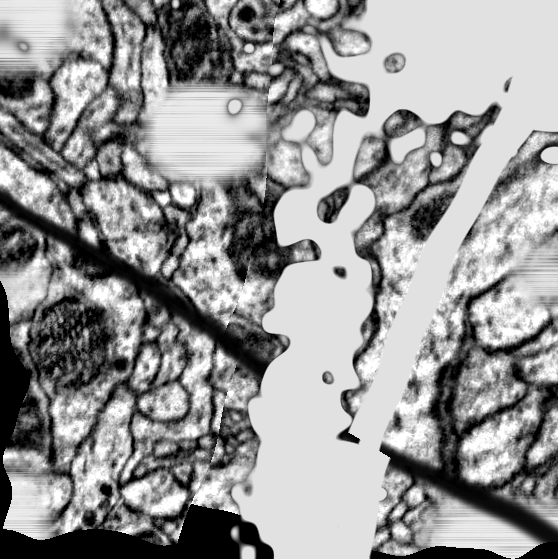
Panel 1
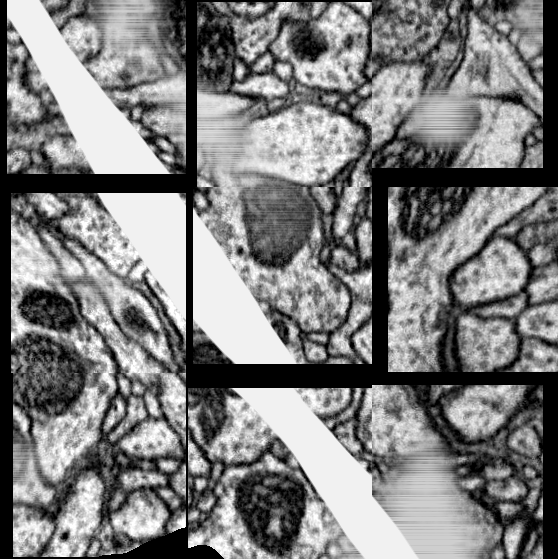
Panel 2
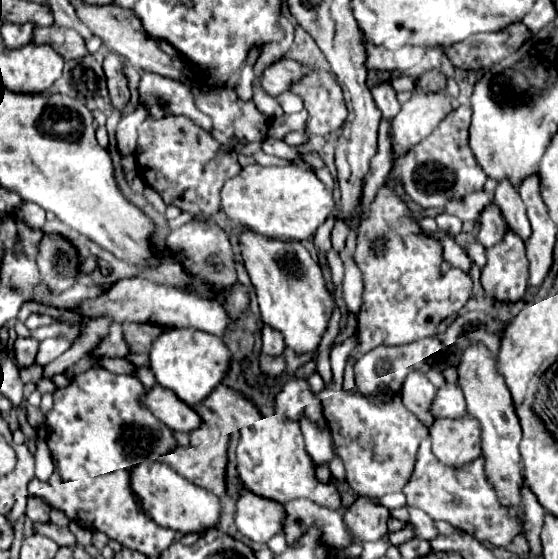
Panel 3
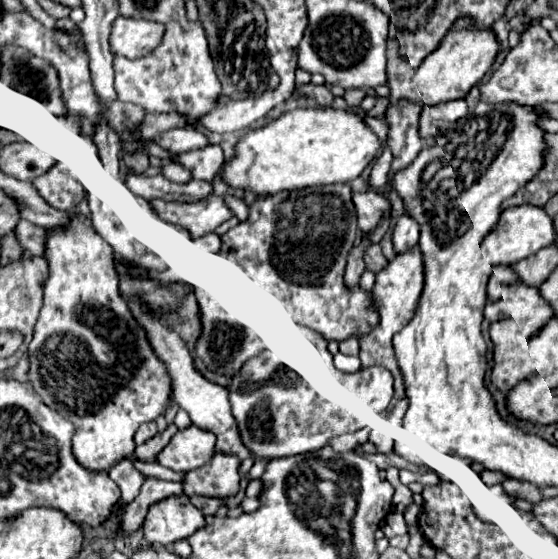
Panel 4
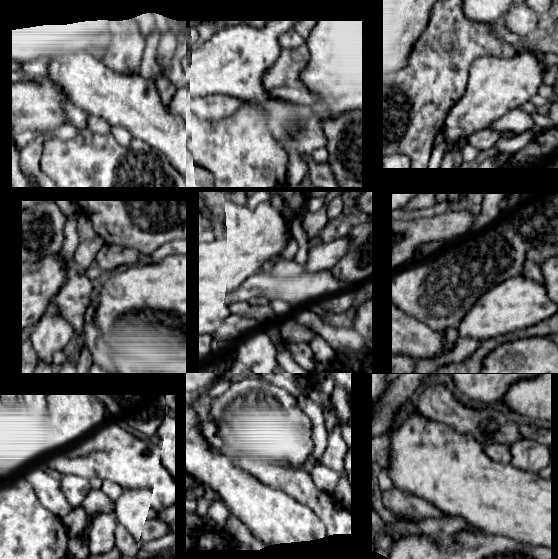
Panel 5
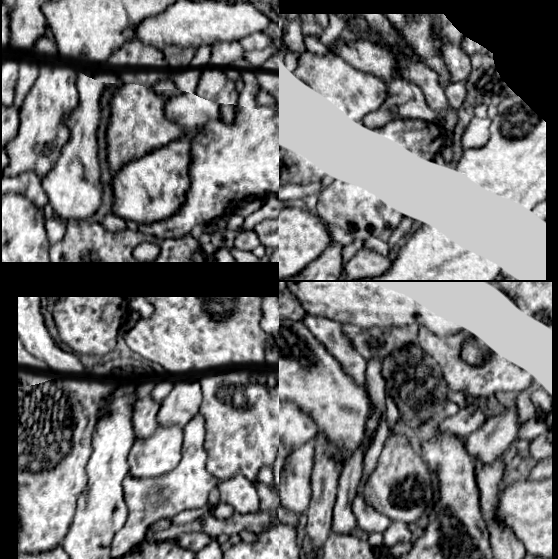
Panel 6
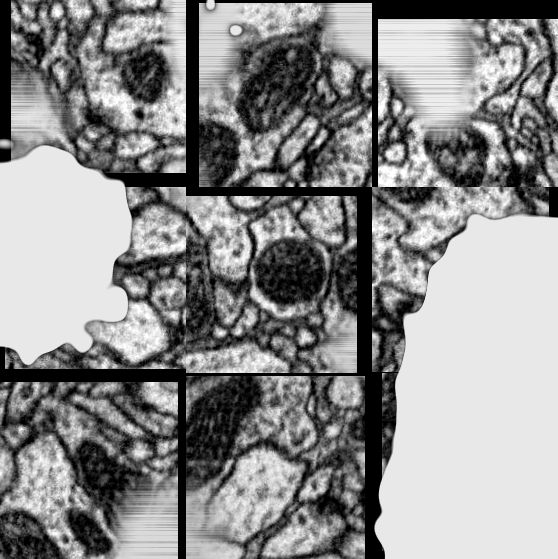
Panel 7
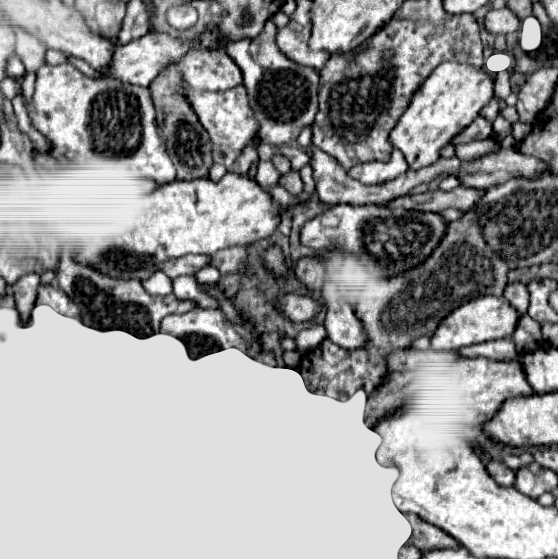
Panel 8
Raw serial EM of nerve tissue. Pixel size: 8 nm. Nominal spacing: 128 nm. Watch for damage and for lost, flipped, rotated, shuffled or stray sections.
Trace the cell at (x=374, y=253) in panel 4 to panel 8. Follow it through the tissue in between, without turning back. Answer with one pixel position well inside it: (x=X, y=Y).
(x=310, y=272)

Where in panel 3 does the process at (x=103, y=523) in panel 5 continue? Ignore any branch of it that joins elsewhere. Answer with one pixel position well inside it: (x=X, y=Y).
(x=416, y=392)

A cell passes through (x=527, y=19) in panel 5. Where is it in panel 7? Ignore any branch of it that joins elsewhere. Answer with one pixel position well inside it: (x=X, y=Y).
(x=347, y=391)

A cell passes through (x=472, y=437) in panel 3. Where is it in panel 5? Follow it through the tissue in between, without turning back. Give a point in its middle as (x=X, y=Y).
(x=139, y=511)

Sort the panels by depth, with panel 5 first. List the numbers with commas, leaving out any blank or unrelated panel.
5, 8, 7, 4, 2, 1, 6, 3

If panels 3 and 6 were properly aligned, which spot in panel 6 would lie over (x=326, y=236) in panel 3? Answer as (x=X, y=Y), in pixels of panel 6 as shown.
(x=522, y=552)

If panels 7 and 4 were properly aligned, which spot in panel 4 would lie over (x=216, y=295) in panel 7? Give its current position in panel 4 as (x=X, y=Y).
(x=269, y=70)

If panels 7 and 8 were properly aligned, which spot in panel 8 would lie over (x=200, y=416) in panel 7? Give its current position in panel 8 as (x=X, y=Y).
(x=369, y=53)

